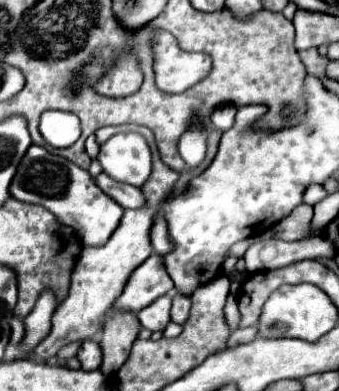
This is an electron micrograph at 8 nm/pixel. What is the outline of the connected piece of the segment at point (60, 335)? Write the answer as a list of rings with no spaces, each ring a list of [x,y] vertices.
[[[150,146],[152,150],[152,174],[150,180],[142,186],[142,192],[146,196],[146,206],[138,210],[126,210],[120,226],[112,234],[112,238],[104,246],[94,248],[82,248],[76,266],[72,270],[72,282],[70,292],[64,298],[64,302],[58,304],[54,316],[52,316],[52,330],[50,334],[32,350],[34,356],[38,356],[44,362],[50,362],[60,348],[72,342],[84,342],[86,338],[92,338],[102,332],[102,318],[108,312],[108,308],[114,304],[114,300],[122,294],[132,270],[136,270],[150,254],[150,224],[156,212],[160,212],[162,200],[166,200],[172,194],[172,188],[178,180],[178,172],[168,168],[158,154],[156,146]]]

